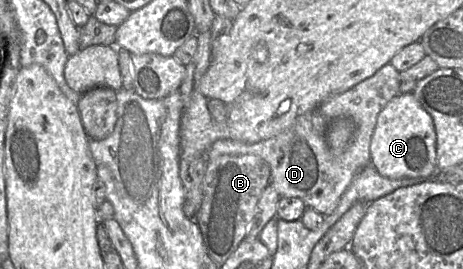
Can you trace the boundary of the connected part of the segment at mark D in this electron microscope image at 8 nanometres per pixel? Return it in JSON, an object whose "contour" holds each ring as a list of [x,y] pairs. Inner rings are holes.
{"contour":[[[387,63],[372,76],[329,97],[299,116],[296,122],[282,133],[254,144],[220,139],[208,149],[206,158],[216,158],[223,154],[257,155],[269,165],[270,184],[280,197],[300,198],[307,208],[314,209],[323,216],[330,215],[357,171],[370,163],[370,142],[377,117],[386,104],[399,93],[399,72]],[[339,117],[352,119],[356,130],[348,147],[342,153],[335,154],[329,148],[325,135],[330,122]]]}

